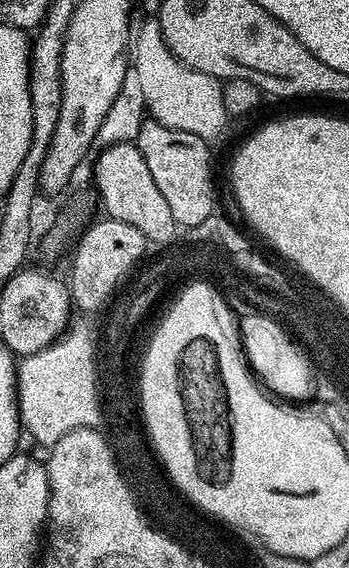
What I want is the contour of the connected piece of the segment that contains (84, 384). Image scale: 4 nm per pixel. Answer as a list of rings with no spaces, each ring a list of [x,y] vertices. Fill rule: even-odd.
[[[75,328],[75,332],[64,331],[54,344],[50,344],[48,348],[42,348],[40,352],[35,352],[32,356],[22,357],[17,364],[17,387],[19,390],[19,418],[22,427],[36,440],[39,444],[50,446],[62,440],[65,434],[69,434],[78,428],[90,428],[90,422],[95,420],[95,395],[92,393],[92,352],[87,352],[87,336],[83,336],[83,332],[79,332],[79,328]]]

